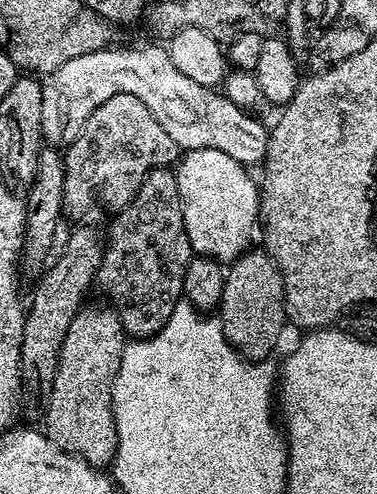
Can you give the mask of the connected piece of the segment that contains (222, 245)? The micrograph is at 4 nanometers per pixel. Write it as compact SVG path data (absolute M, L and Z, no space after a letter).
M201 149L186 152L176 168L178 193L182 201L185 231L189 236L192 252L202 258L216 259L227 265L240 258L252 246L251 237L257 231L260 213L258 184L247 173L248 168L217 149Z

